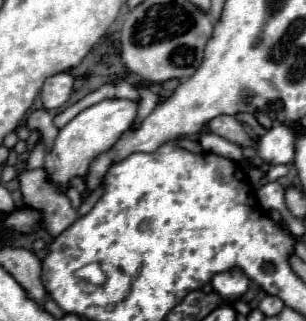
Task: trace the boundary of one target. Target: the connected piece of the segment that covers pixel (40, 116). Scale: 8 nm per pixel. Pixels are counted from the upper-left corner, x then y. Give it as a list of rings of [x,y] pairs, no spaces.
[[[46,109],[32,111],[32,113],[28,115],[26,123],[28,123],[28,127],[30,127],[30,129],[40,131],[40,133],[42,133],[42,139],[44,139],[46,135],[50,135],[50,133],[54,133],[54,135],[58,133],[58,129],[52,125],[52,115],[50,115]]]

